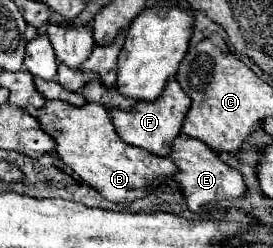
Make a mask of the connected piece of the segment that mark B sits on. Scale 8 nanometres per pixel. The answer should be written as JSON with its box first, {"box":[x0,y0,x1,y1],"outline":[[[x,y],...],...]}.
{"box":[25,100,175,202],"outline":[[[53,100],[53,102],[45,102],[43,108],[35,110],[31,106],[25,108],[31,116],[35,116],[35,120],[41,124],[41,128],[55,140],[55,150],[61,158],[61,162],[65,166],[69,166],[81,180],[85,180],[89,186],[93,186],[95,190],[99,190],[107,200],[119,202],[119,200],[137,200],[143,198],[151,192],[151,186],[155,182],[159,182],[161,178],[171,178],[175,172],[175,164],[171,164],[169,158],[165,156],[151,156],[151,152],[137,148],[137,146],[129,146],[127,142],[123,142],[115,128],[113,122],[109,118],[109,112],[101,106],[101,104],[85,104],[85,106],[71,106],[67,102],[61,100]]]}

